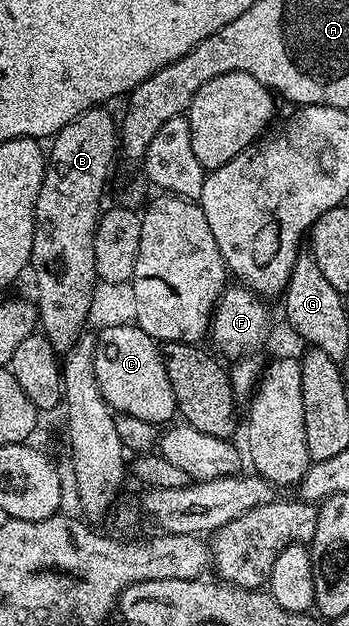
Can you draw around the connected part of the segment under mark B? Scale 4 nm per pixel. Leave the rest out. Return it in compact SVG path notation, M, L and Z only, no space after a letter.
M96 107L77 115L65 128L55 134L49 145L49 164L41 183L35 208L35 230L33 231L33 251L29 262L30 272L35 272L35 294L33 300L39 310L39 329L49 339L49 343L59 355L66 355L75 346L84 332L83 324L90 318L90 301L97 278L93 259L93 239L95 228L101 216L104 204L103 192L107 189L107 176L111 173L111 164L121 145L117 132L117 121L111 118L107 107Z

